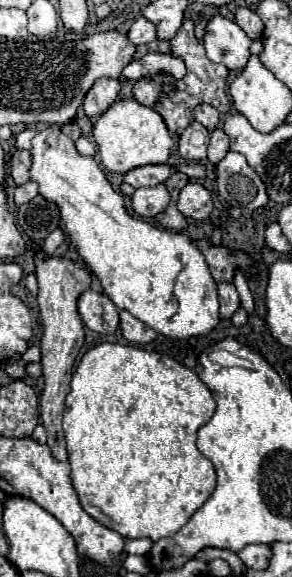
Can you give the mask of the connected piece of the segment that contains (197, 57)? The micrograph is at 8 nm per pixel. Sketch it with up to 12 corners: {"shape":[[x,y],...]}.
{"shape":[[185,17],[169,41],[187,75],[143,77],[135,101],[155,109],[173,135],[211,103],[229,111],[229,71],[207,59]]}

